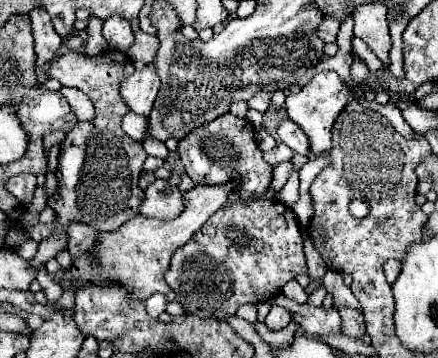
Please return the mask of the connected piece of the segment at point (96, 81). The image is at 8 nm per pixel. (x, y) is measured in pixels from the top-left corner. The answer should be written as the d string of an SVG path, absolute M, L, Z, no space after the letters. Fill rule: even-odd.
M105 50L93 58L87 58L79 52L63 52L51 62L47 78L53 76L63 86L85 92L95 106L95 118L89 122L79 122L61 142L59 164L55 170L59 182L57 196L51 196L47 202L57 212L57 228L47 240L39 244L39 250L31 260L33 268L45 264L49 258L55 258L57 252L67 248L67 234L63 230L67 222L77 220L95 226L101 232L111 232L139 214L139 204L143 202L139 178L147 154L141 142L131 140L121 130L121 118L127 112L127 104L119 96L121 80L133 72L135 68L129 56L113 50Z

